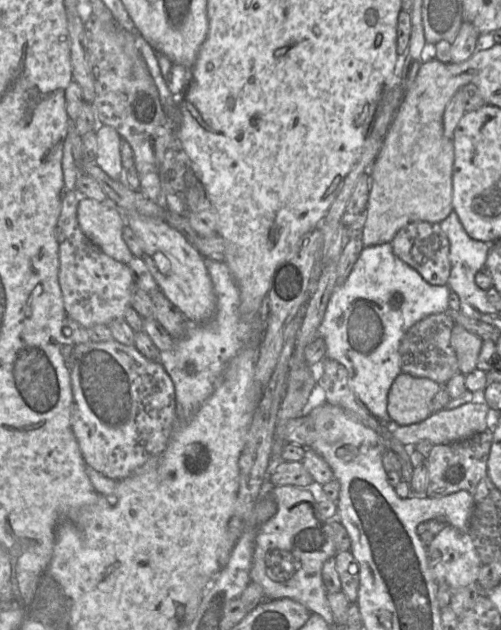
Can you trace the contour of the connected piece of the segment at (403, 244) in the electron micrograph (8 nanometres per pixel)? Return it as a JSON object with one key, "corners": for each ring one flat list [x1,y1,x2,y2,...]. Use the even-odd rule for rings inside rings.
{"corners":[[423,221,409,223,396,233,391,246,394,254,417,271,426,282,436,286,447,285,451,272,450,245,439,223]]}

